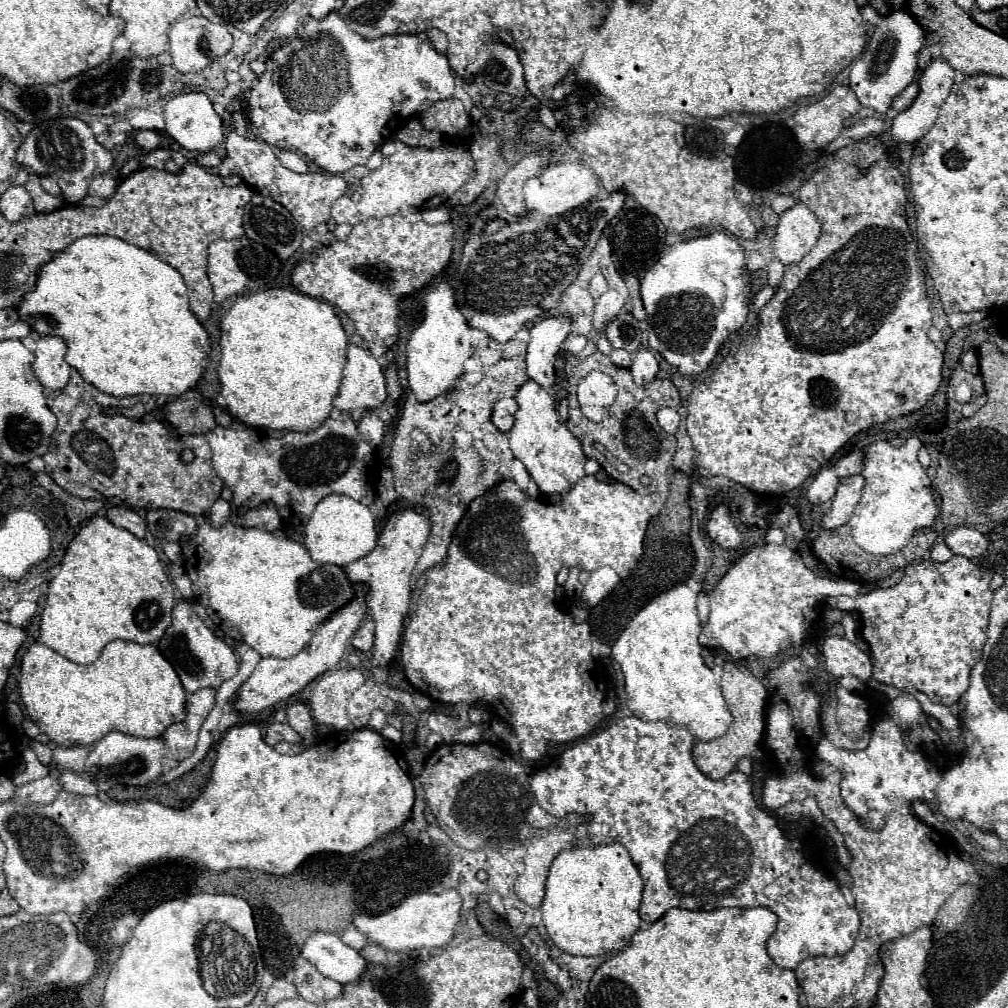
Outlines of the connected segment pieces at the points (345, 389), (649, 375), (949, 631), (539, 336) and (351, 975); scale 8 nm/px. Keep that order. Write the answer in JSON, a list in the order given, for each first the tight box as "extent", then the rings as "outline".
[{"extent":[332,344,386,412],"outline":[[[348,344],[342,384],[332,400],[332,406],[350,412],[356,408],[376,408],[384,402],[386,384],[384,368],[364,348]]]},{"extent":[630,350,658,384],"outline":[[[638,350],[630,370],[632,370],[634,384],[648,384],[658,372],[658,362],[650,350]]]},{"extent":[856,556,994,702],"outline":[[[952,556],[944,564],[922,560],[916,566],[910,566],[898,584],[858,594],[856,610],[862,616],[860,638],[868,644],[870,654],[874,656],[872,678],[902,692],[910,684],[914,690],[928,694],[932,702],[956,702],[958,696],[970,686],[970,668],[982,658],[988,630],[988,612],[994,598],[994,590],[990,588],[992,576],[994,572],[990,568],[976,566],[966,556]]]},{"extent":[526,314,572,389],"outline":[[[568,314],[546,316],[528,328],[530,340],[526,346],[526,376],[546,389],[554,386],[554,362],[560,344],[572,333],[572,318]]]},{"extent":[300,932,364,984],"outline":[[[314,932],[306,938],[302,952],[300,952],[322,976],[338,982],[348,984],[354,982],[362,968],[364,960],[360,954],[340,942],[336,934],[330,932]]]}]

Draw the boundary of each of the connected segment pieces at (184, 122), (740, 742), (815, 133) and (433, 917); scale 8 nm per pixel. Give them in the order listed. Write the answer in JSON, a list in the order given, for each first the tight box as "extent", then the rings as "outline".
[{"extent":[164,92,224,152],"outline":[[[184,92],[172,96],[164,106],[164,122],[166,122],[166,132],[188,150],[206,152],[224,140],[222,122],[204,92]]]},{"extent":[692,662,769,780],"outline":[[[732,662],[723,665],[722,676],[720,676],[720,688],[722,696],[732,712],[732,724],[726,730],[724,736],[714,738],[710,742],[696,740],[692,746],[692,758],[694,764],[712,780],[722,780],[726,774],[730,774],[738,762],[738,758],[753,757],[760,759],[766,755],[763,747],[765,730],[765,706],[769,693],[766,692],[766,684],[762,678],[750,674],[746,668]]]},{"extent":[794,86,860,150],"outline":[[[838,86],[824,100],[804,106],[794,114],[794,134],[806,150],[820,150],[842,132],[844,120],[860,110],[860,102],[850,88]]]},{"extent":[352,890,460,952],"outline":[[[444,890],[440,894],[430,892],[416,892],[408,896],[398,906],[378,914],[378,916],[366,916],[358,914],[354,916],[352,924],[354,928],[366,936],[370,944],[378,944],[384,950],[390,952],[410,952],[410,950],[422,950],[422,948],[442,948],[450,942],[454,934],[454,926],[458,924],[458,910],[460,910],[460,896],[456,890]]]}]

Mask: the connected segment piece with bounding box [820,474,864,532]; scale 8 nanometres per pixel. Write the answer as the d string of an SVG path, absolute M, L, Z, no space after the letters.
M854 474L848 482L840 484L836 488L836 494L834 494L830 508L820 516L820 528L834 532L840 526L844 526L848 522L850 514L854 512L854 506L860 498L862 486L864 486L864 480L862 480L860 474Z

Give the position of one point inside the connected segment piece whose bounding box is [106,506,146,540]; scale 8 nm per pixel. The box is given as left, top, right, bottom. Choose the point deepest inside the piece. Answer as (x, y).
(122, 517)

